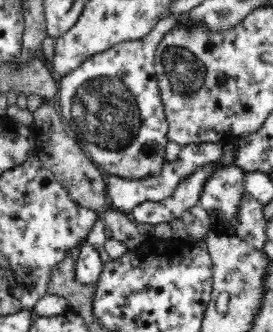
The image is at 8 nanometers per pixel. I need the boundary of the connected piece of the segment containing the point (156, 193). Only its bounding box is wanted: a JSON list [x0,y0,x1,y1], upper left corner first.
[105,142,224,213]

